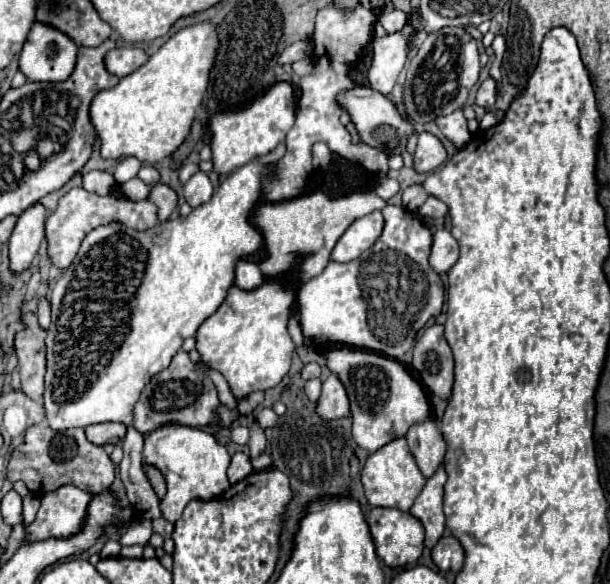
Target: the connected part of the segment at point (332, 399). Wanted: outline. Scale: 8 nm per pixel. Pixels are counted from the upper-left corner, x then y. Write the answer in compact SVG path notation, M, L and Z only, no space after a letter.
M330 375L322 383L322 395L318 399L318 415L322 419L340 419L350 413L350 401L338 375Z

